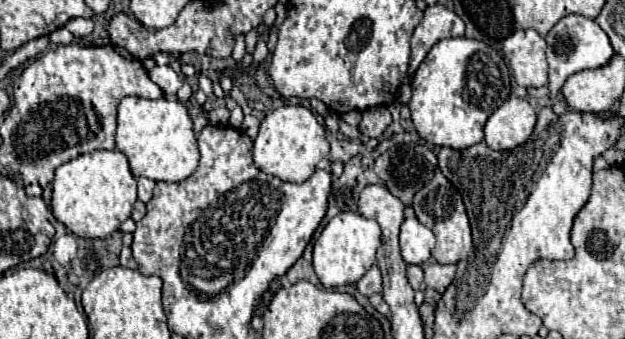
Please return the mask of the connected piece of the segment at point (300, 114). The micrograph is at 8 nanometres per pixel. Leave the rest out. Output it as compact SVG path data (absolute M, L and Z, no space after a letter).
M284 105L274 109L260 123L260 131L254 139L254 165L282 181L304 183L316 169L316 165L328 155L330 145L326 139L326 129L316 121L314 113L302 105Z

